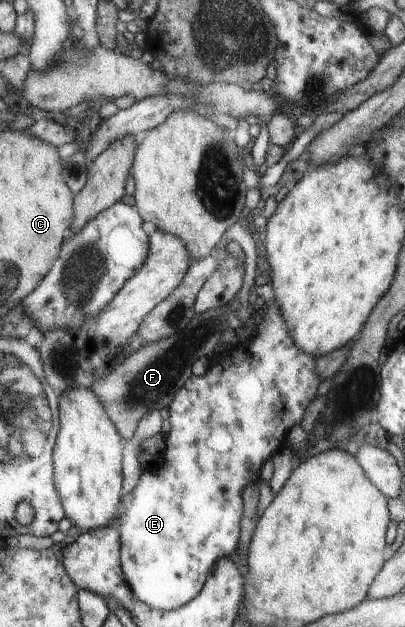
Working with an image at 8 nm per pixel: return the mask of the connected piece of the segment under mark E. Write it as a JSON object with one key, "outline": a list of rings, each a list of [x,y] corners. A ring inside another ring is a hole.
{"outline":[[[270,301],[263,305],[260,311],[262,322],[257,326],[257,332],[251,336],[250,343],[252,351],[249,347],[242,343],[231,346],[226,351],[215,351],[209,358],[208,366],[203,374],[198,376],[190,376],[179,388],[174,400],[168,406],[168,422],[170,424],[169,433],[166,434],[166,449],[163,457],[156,461],[156,465],[151,470],[141,470],[138,481],[127,494],[123,495],[122,500],[118,504],[119,534],[120,534],[120,560],[123,576],[126,583],[130,585],[131,592],[134,593],[137,600],[143,604],[150,605],[151,608],[161,609],[164,611],[175,610],[187,604],[189,600],[199,594],[202,590],[203,583],[206,582],[207,575],[213,571],[214,564],[223,556],[234,554],[237,549],[237,538],[239,538],[239,520],[241,520],[241,512],[243,512],[243,502],[241,502],[241,490],[255,481],[255,476],[261,468],[265,456],[271,454],[271,450],[275,450],[279,446],[279,436],[277,434],[285,434],[293,428],[295,424],[301,421],[305,408],[313,398],[316,397],[317,386],[319,386],[319,376],[315,372],[315,356],[303,354],[291,340],[287,328],[283,325],[282,317],[276,308],[276,305]]]}

